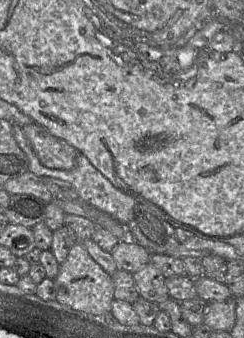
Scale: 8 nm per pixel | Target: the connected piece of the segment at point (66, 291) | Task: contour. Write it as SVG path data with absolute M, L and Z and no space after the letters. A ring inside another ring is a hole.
M81 242L71 247L69 253L55 277L56 300L73 309L90 314L111 312L114 301L114 283L112 275L106 272L90 255Z

